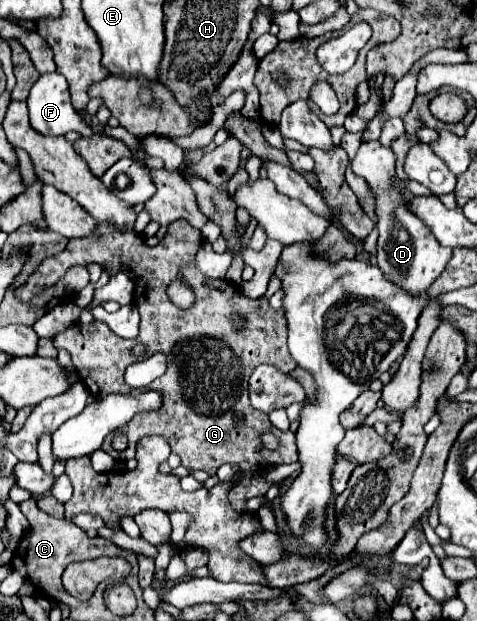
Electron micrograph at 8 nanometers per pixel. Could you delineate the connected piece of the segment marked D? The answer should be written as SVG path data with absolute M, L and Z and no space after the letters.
M378 140L364 142L358 148L358 154L352 162L354 174L362 176L374 198L376 198L376 218L378 218L378 268L384 276L408 290L410 294L426 294L426 288L442 274L446 262L450 260L452 250L438 246L438 240L430 232L430 228L408 208L408 198L398 188L396 178L396 154L392 148L382 146Z

